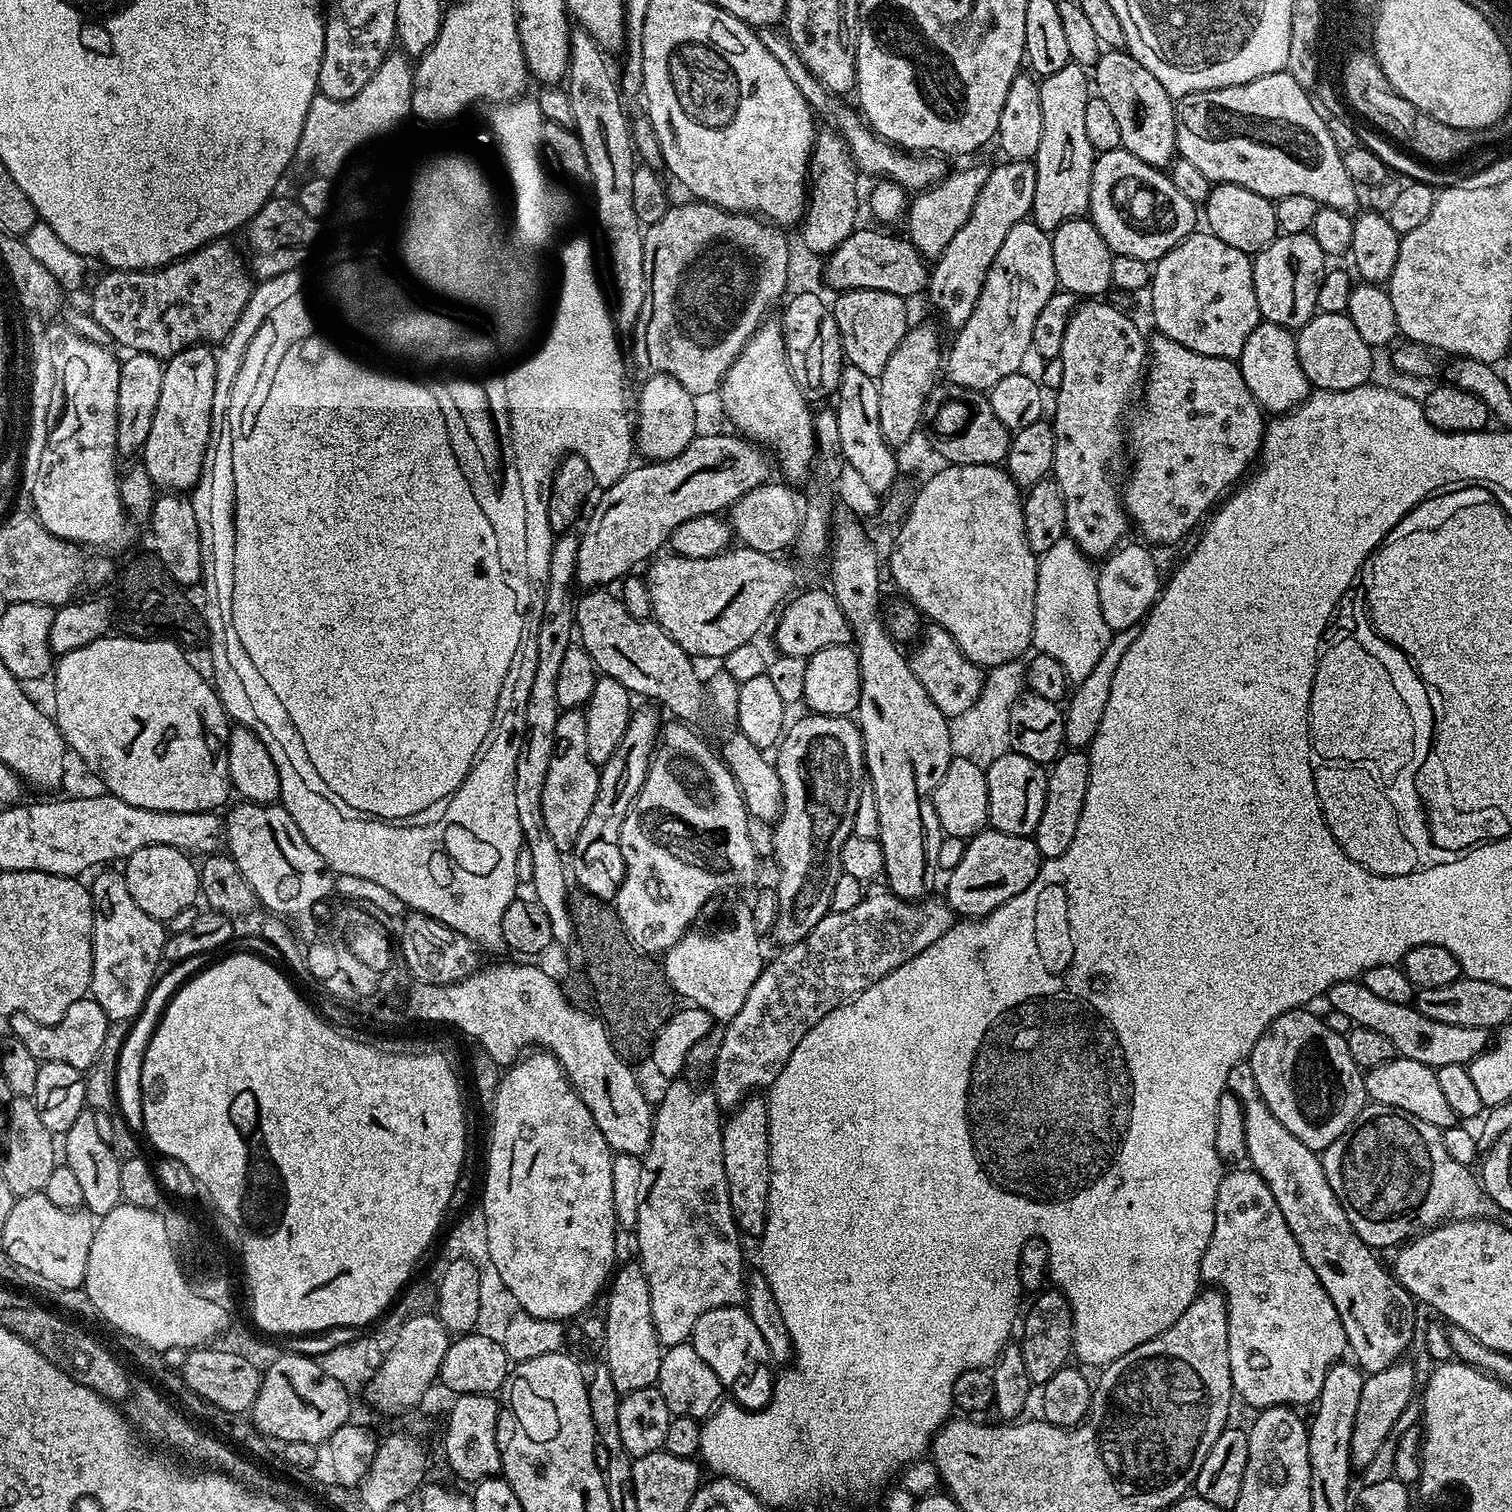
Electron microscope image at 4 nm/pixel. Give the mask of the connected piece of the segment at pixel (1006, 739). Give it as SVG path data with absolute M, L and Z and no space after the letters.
M1023 659L1011 660L985 673L982 693L978 701L960 716L948 721L952 755L966 759L982 769L987 769L995 759L1011 751L1010 748L1010 707L1016 697L1025 689L1025 666Z

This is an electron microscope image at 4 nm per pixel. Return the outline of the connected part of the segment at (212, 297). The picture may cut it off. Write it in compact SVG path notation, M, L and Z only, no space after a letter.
M224 240L203 244L197 252L183 256L172 264L165 264L162 268L143 272L118 268L105 273L92 288L92 316L112 335L115 343L128 348L124 350L157 356L162 362L167 362L174 354L193 348L196 344L220 345L230 330L234 330L234 322L238 322L238 314L242 314L254 287L245 257L241 253L239 256Z

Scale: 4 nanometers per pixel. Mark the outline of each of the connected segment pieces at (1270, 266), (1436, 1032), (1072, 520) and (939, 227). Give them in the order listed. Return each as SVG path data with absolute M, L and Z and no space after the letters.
M1311 231L1277 235L1270 246L1255 253L1252 262L1254 298L1258 298L1261 321L1289 330L1299 330L1306 326L1306 322L1310 322L1318 311L1318 286L1325 271L1324 251L1318 242L1314 242Z
M1359 979L1338 982L1330 986L1326 1001L1340 1016L1345 1016L1357 1028L1374 1030L1394 1042L1397 1053L1403 1059L1422 1062L1426 1066L1438 1069L1455 1064L1469 1065L1478 1054L1482 1054L1490 1043L1490 1032L1486 1028L1474 1026L1450 1026L1450 1022L1434 1022L1426 1018L1412 1004L1386 1002L1376 997Z
M1100 298L1089 299L1081 303L1068 320L1066 330L1062 334L1062 350L1059 354L1063 365L1062 384L1054 392L1056 413L1050 416L1050 423L1056 435L1051 475L1062 490L1066 506L1066 536L1089 558L1109 557L1120 548L1128 528L1130 532L1122 488L1118 480L1116 484L1116 471L1120 468L1120 459L1123 456L1125 459L1126 456L1124 423L1130 409L1141 399L1150 355L1149 341L1146 336L1144 340L1139 326L1126 313L1119 312L1114 305L1103 304L1104 302Z
M976 164L973 168L960 168L957 172L952 171L945 175L943 180L917 191L911 197L906 213L906 225L908 224L907 239L912 241L912 245L918 249L921 256L925 258L935 258L946 250L950 238L966 226L966 218L974 210L974 202L978 202L978 192L982 186L986 186L986 180L990 171L989 165Z

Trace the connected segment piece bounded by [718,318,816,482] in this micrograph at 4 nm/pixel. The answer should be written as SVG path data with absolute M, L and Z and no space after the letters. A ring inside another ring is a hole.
M765 319L748 340L738 358L724 375L718 399L733 424L745 440L763 446L780 459L783 479L788 482L809 475L816 456L814 408L804 391L794 382L794 374L786 358L786 342L780 320ZM772 451L772 452L771 452Z

